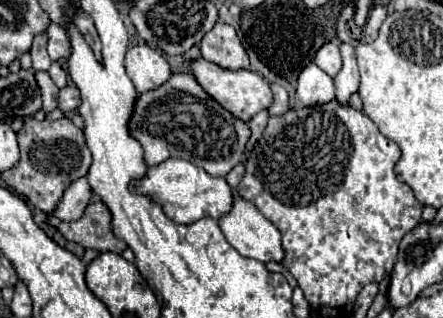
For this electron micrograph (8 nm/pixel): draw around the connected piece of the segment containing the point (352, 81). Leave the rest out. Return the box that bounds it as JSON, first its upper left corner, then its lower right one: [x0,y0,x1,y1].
[334,45,360,103]

